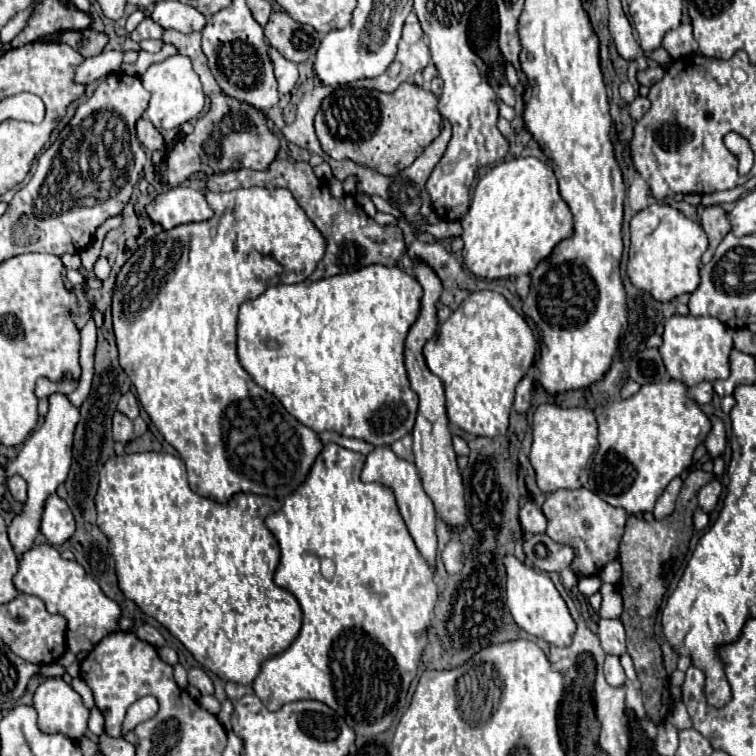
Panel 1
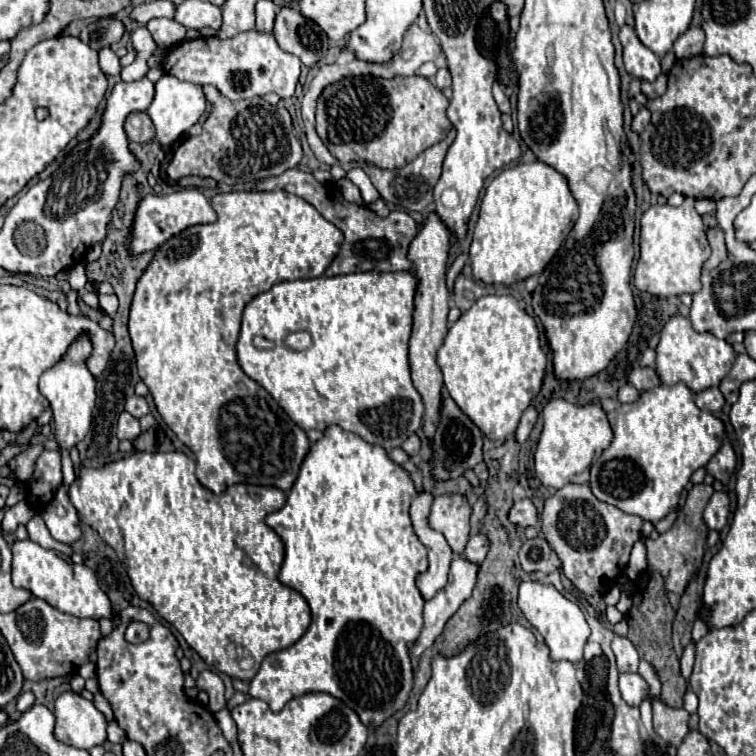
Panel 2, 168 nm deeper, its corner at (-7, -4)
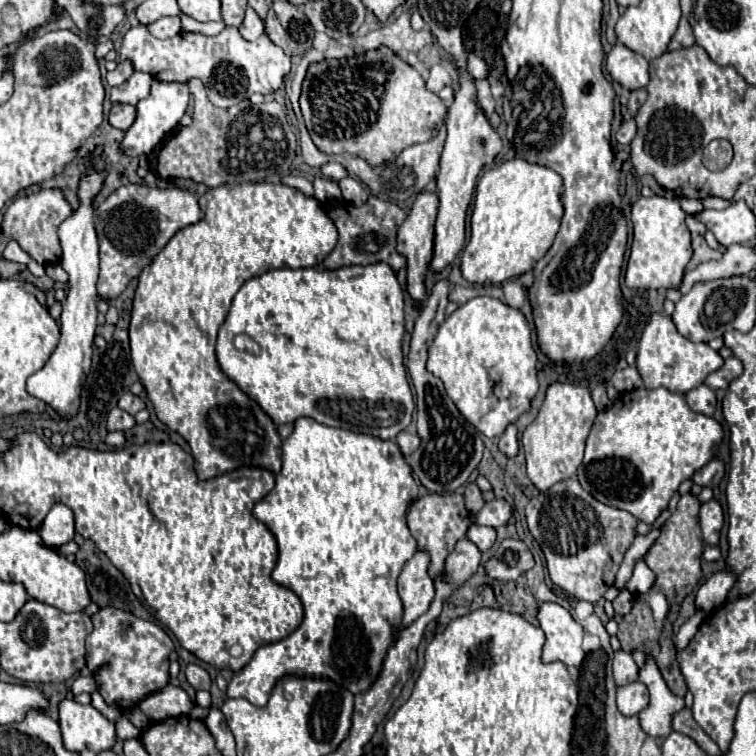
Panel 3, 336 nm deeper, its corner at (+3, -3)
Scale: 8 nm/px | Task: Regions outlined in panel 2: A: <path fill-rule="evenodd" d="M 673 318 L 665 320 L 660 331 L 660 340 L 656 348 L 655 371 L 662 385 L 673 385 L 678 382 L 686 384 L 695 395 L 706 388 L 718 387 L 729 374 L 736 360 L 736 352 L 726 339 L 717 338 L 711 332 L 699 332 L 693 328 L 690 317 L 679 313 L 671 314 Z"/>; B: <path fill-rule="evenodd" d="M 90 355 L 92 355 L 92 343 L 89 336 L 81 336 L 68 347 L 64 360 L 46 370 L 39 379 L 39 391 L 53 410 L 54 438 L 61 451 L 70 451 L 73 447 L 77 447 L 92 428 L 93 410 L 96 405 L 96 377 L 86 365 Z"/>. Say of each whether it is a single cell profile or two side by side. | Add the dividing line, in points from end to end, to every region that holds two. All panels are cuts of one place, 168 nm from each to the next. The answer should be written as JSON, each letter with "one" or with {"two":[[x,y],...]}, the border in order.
{"A":"one","B":"one"}

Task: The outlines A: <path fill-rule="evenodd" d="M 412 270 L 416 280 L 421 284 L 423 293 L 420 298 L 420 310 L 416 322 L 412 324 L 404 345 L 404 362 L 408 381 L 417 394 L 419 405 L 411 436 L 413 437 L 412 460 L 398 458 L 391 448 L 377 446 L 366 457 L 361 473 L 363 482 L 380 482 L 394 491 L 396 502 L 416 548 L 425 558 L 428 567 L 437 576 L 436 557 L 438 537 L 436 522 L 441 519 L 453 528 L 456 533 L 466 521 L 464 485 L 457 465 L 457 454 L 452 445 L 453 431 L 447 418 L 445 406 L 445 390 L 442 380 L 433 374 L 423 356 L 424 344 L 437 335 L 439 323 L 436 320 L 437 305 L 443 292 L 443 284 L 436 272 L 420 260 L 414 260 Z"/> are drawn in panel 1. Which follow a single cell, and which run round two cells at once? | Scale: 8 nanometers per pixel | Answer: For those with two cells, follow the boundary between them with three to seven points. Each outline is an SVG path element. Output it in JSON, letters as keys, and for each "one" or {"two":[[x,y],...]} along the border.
{"A":{"two":[[413,459],[422,487],[433,504],[438,517]]}}

